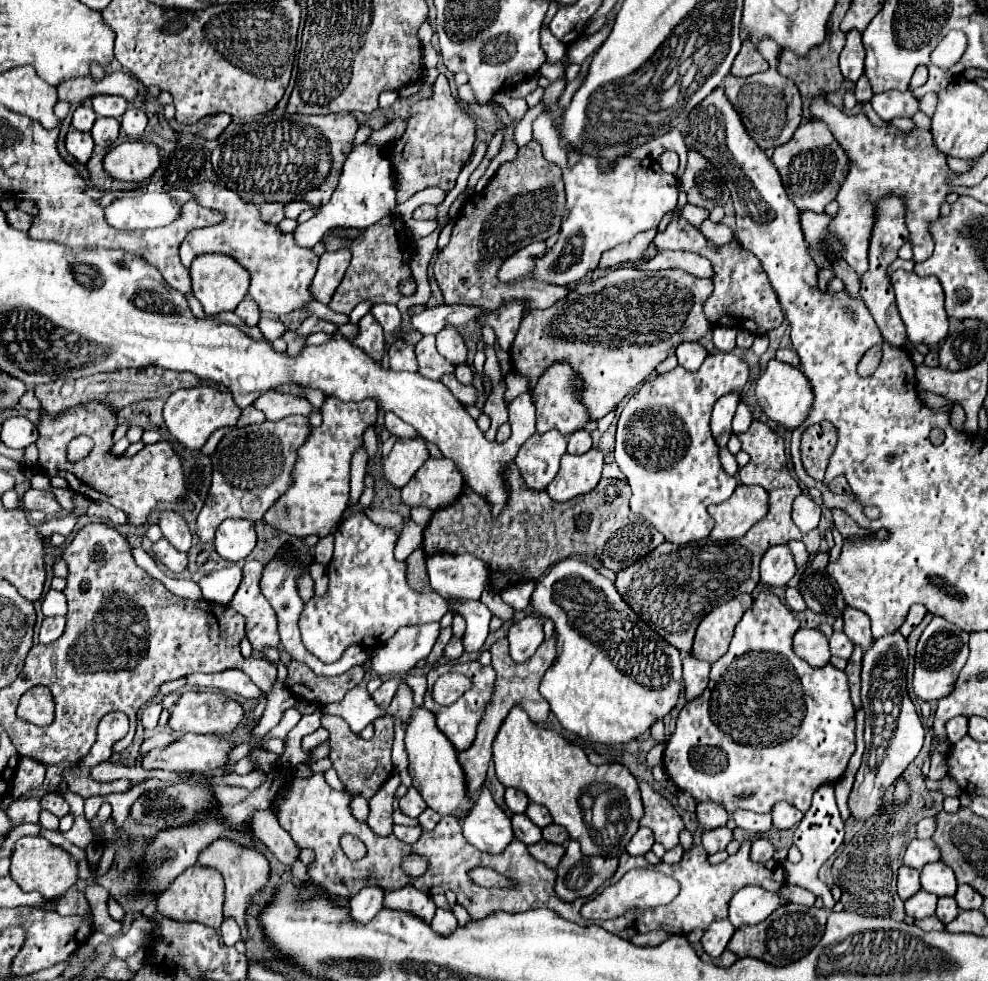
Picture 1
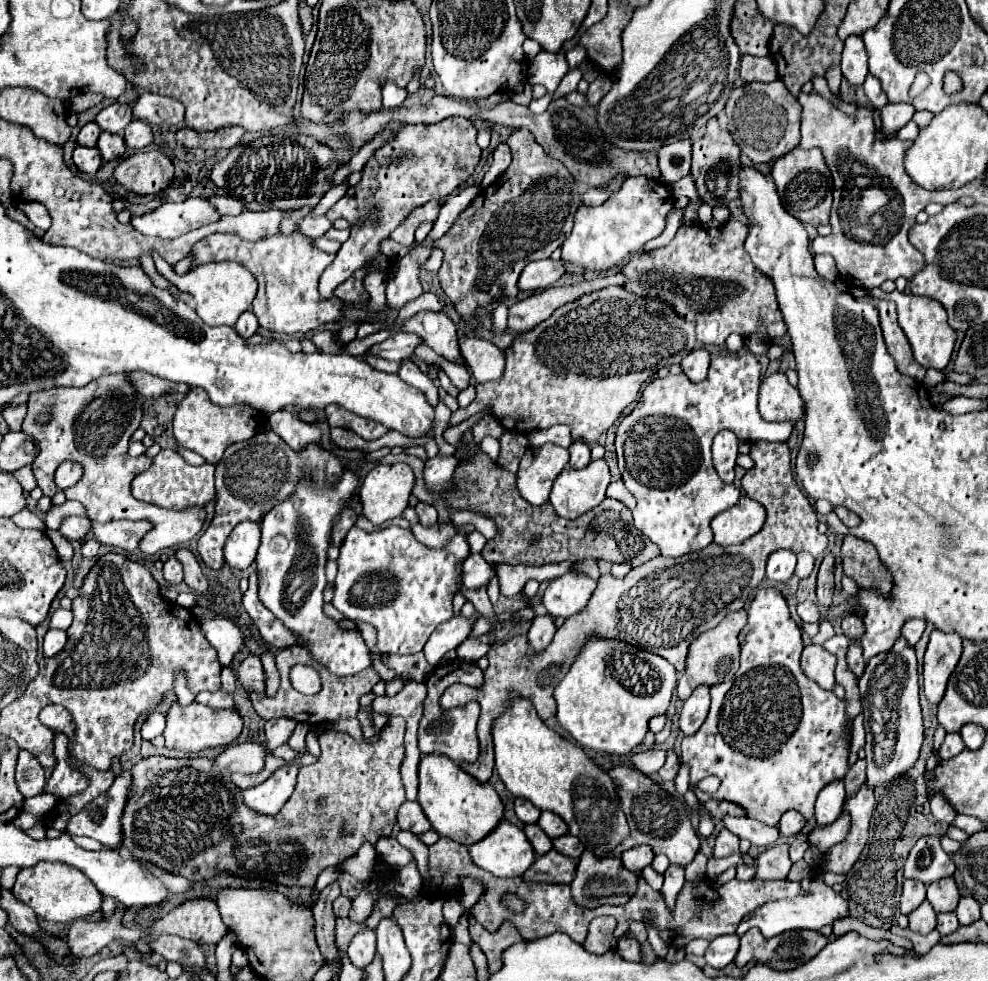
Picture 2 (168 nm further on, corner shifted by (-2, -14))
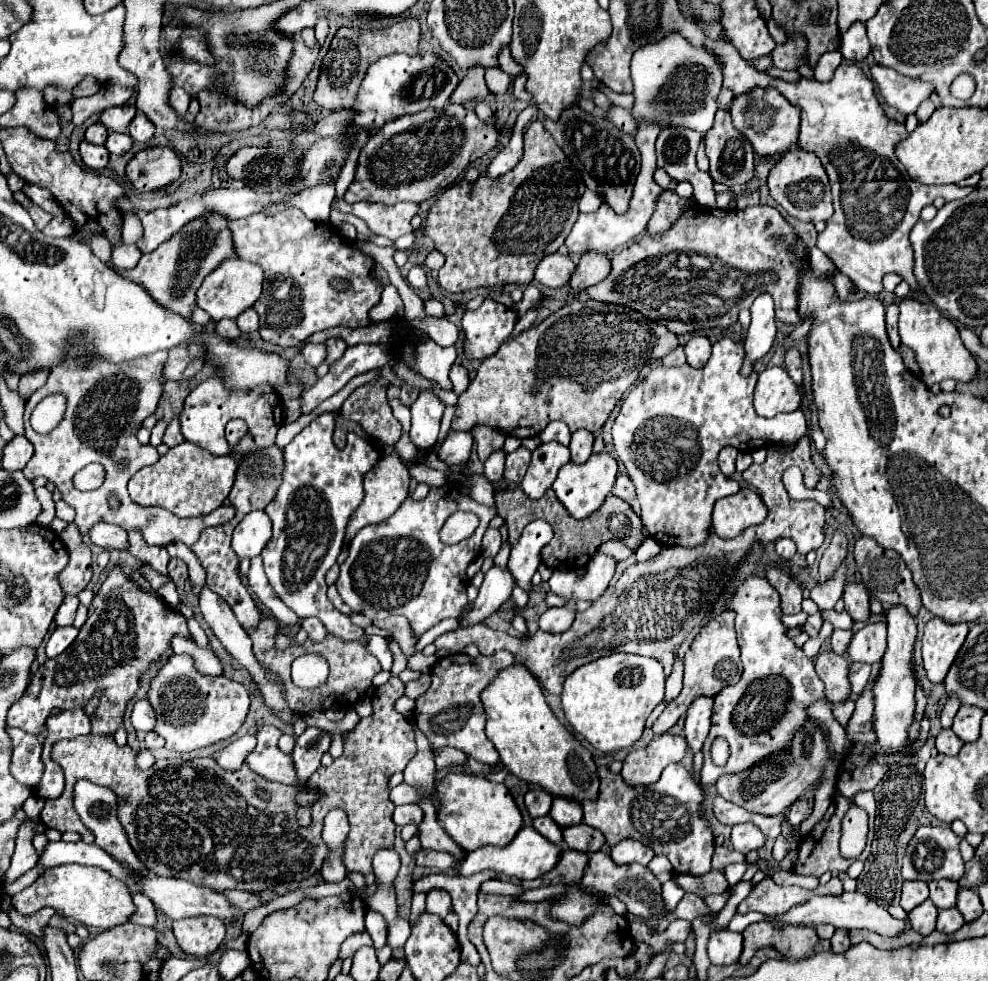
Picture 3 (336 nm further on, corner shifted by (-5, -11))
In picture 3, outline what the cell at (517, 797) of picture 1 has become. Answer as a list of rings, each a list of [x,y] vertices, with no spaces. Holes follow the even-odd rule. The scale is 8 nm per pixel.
[[[530,789],[530,791],[526,793],[526,797],[524,797],[524,805],[526,805],[526,809],[528,809],[528,813],[530,813],[532,819],[544,817],[544,815],[548,815],[548,811],[550,811],[552,795],[548,795],[548,793],[542,791],[542,789]]]

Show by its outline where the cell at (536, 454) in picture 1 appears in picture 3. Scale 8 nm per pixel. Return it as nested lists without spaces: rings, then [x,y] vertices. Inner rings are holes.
[[[558,441],[542,443],[532,451],[532,461],[528,471],[520,483],[520,489],[526,493],[528,499],[540,499],[552,487],[556,473],[562,465],[570,461],[570,449],[560,445]]]

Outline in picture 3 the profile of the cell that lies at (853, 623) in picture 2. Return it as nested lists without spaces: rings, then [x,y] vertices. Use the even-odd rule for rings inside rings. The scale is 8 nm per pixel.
[[[852,583],[852,585],[846,585],[844,589],[844,595],[842,595],[844,603],[846,603],[846,611],[850,613],[850,617],[856,621],[856,623],[866,623],[868,617],[870,617],[870,609],[868,609],[868,591],[864,585],[858,585],[858,583]]]

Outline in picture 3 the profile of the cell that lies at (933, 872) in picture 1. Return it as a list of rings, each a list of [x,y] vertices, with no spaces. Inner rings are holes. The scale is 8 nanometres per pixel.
[[[938,879],[928,883],[930,885],[930,899],[938,909],[950,909],[956,907],[956,897],[958,897],[958,883],[950,879]]]

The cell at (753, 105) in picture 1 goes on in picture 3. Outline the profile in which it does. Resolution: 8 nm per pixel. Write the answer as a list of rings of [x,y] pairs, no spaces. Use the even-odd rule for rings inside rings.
[[[752,89],[752,93],[736,95],[730,107],[734,127],[748,137],[754,151],[762,157],[784,155],[798,141],[800,131],[800,109],[796,109],[778,89]]]

